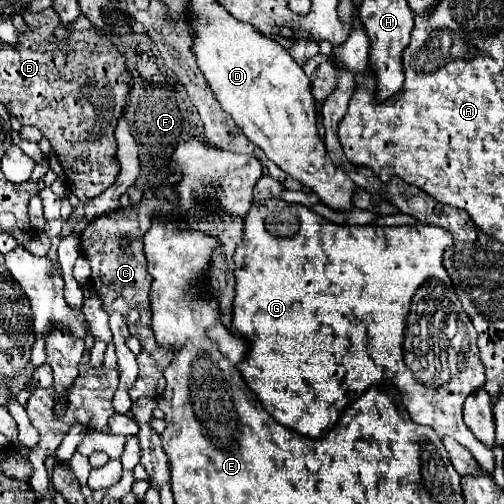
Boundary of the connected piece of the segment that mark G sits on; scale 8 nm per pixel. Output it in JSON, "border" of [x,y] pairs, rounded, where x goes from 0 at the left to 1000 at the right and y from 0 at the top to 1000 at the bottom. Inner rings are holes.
{"border":[[[532,347],[532,351],[516,351],[516,359],[512,359],[512,363],[508,363],[508,367],[504,367],[504,407],[500,407],[500,415],[496,415],[496,423],[492,423],[492,427],[488,427],[488,438],[484,438],[484,470],[480,470],[480,482],[476,482],[476,486],[472,486],[472,490],[468,490],[468,498],[464,498],[464,526],[468,526],[468,534],[464,534],[464,546],[468,546],[468,589],[464,589],[464,625],[460,625],[460,641],[464,641],[464,649],[468,649],[468,653],[472,653],[472,661],[476,661],[476,665],[480,665],[480,669],[484,669],[484,673],[488,673],[488,677],[492,677],[492,685],[496,685],[496,692],[492,692],[492,704],[488,704],[488,712],[480,712],[480,716],[476,716],[476,720],[472,720],[472,732],[476,732],[476,740],[480,740],[480,752],[484,752],[484,756],[488,756],[488,760],[492,760],[492,768],[496,768],[496,772],[500,772],[500,776],[504,776],[504,780],[508,780],[508,788],[512,788],[512,792],[516,792],[516,800],[520,800],[520,808],[524,808],[524,812],[528,812],[528,815],[532,815],[532,819],[536,819],[536,823],[540,823],[540,827],[544,827],[544,831],[548,831],[548,835],[552,835],[552,839],[560,839],[560,843],[563,843],[563,847],[571,847],[571,851],[579,851],[579,855],[587,855],[587,859],[595,859],[595,863],[603,863],[603,867],[619,867],[619,871],[627,871],[627,867],[635,867],[635,863],[647,863],[647,859],[651,859],[651,855],[655,855],[655,851],[659,851],[659,847],[663,847],[663,843],[667,843],[667,839],[671,839],[671,831],[675,831],[675,823],[679,823],[679,815],[683,815],[683,812],[687,812],[687,808],[690,808],[690,804],[694,804],[694,800],[698,800],[698,796],[702,796],[702,792],[710,792],[710,788],[714,788],[714,784],[718,784],[718,780],[722,780],[722,776],[726,776],[726,772],[734,772],[734,768],[746,768],[746,764],[758,764],[758,760],[774,760],[774,764],[782,764],[782,768],[786,768],[786,772],[790,772],[790,776],[794,776],[794,784],[798,784],[798,800],[802,800],[802,808],[806,808],[806,815],[810,815],[810,819],[813,819],[813,827],[817,827],[817,835],[821,835],[821,839],[829,839],[829,843],[849,843],[849,847],[857,847],[857,851],[861,851],[861,855],[865,855],[865,859],[869,859],[869,867],[905,867],[905,875],[909,875],[909,879],[917,879],[917,883],[921,883],[921,887],[925,887],[925,891],[929,891],[929,895],[933,895],[933,899],[937,899],[937,903],[940,903],[940,907],[944,907],[944,915],[948,915],[948,919],[952,919],[952,927],[956,927],[956,931],[960,931],[960,935],[968,935],[968,938],[976,938],[976,935],[980,935],[980,927],[984,927],[984,915],[980,915],[980,899],[976,899],[976,891],[964,891],[964,887],[960,887],[960,883],[956,883],[956,879],[952,879],[952,875],[948,875],[948,871],[944,871],[944,867],[940,867],[940,863],[937,863],[937,855],[929,855],[929,847],[921,847],[921,835],[917,835],[917,804],[921,804],[921,796],[925,796],[925,788],[929,788],[929,784],[937,784],[937,780],[940,780],[940,776],[948,776],[948,772],[956,772],[956,768],[960,768],[960,760],[964,760],[964,744],[960,744],[960,740],[964,740],[964,732],[960,732],[960,724],[956,724],[956,716],[952,716],[952,700],[948,700],[948,688],[944,688],[944,657],[940,657],[940,649],[937,649],[937,637],[933,637],[933,633],[929,633],[929,625],[925,625],[925,621],[921,621],[921,613],[917,613],[917,605],[913,605],[913,597],[909,597],[909,593],[905,593],[905,577],[897,577],[897,558],[893,558],[893,554],[889,554],[889,542],[885,542],[885,538],[881,538],[881,526],[877,526],[877,502],[881,502],[881,494],[885,494],[885,490],[889,490],[889,486],[897,486],[897,466],[893,466],[893,462],[889,462],[889,458],[881,458],[881,454],[877,454],[877,450],[861,450],[861,446],[817,446],[817,450],[813,450],[813,446],[798,446],[798,450],[738,450],[738,446],[718,446],[718,450],[687,450],[687,446],[663,446],[663,442],[655,442],[655,438],[647,438],[647,435],[639,435],[639,431],[635,431],[635,427],[627,427],[627,423],[623,423],[623,419],[619,419],[619,415],[611,415],[611,411],[603,411],[603,407],[583,407],[583,403],[567,403],[567,399],[556,399],[556,395],[552,395],[552,387],[556,387],[556,383],[560,383],[560,375],[563,375],[563,371],[560,371],[560,367],[556,367],[556,363],[552,363],[552,359],[544,359],[544,355],[540,355],[540,351],[536,351],[536,347]],[[532,435],[575,435],[575,438],[579,438],[579,435],[583,435],[583,454],[579,454],[579,458],[575,458],[575,462],[571,462],[571,454],[567,454],[567,458],[552,458],[552,454],[548,454],[548,450],[544,450],[544,458],[540,458],[540,454],[536,454],[536,438],[532,438]],[[865,569],[877,569],[877,577],[881,577],[881,589],[877,589],[877,593],[873,593],[873,597],[869,597],[869,593],[857,593],[857,585],[861,585],[861,573],[865,573]],[[810,617],[813,617],[813,621],[817,621],[817,645],[806,645],[806,629],[810,629],[810,625],[813,625],[813,621],[810,621]]]}

